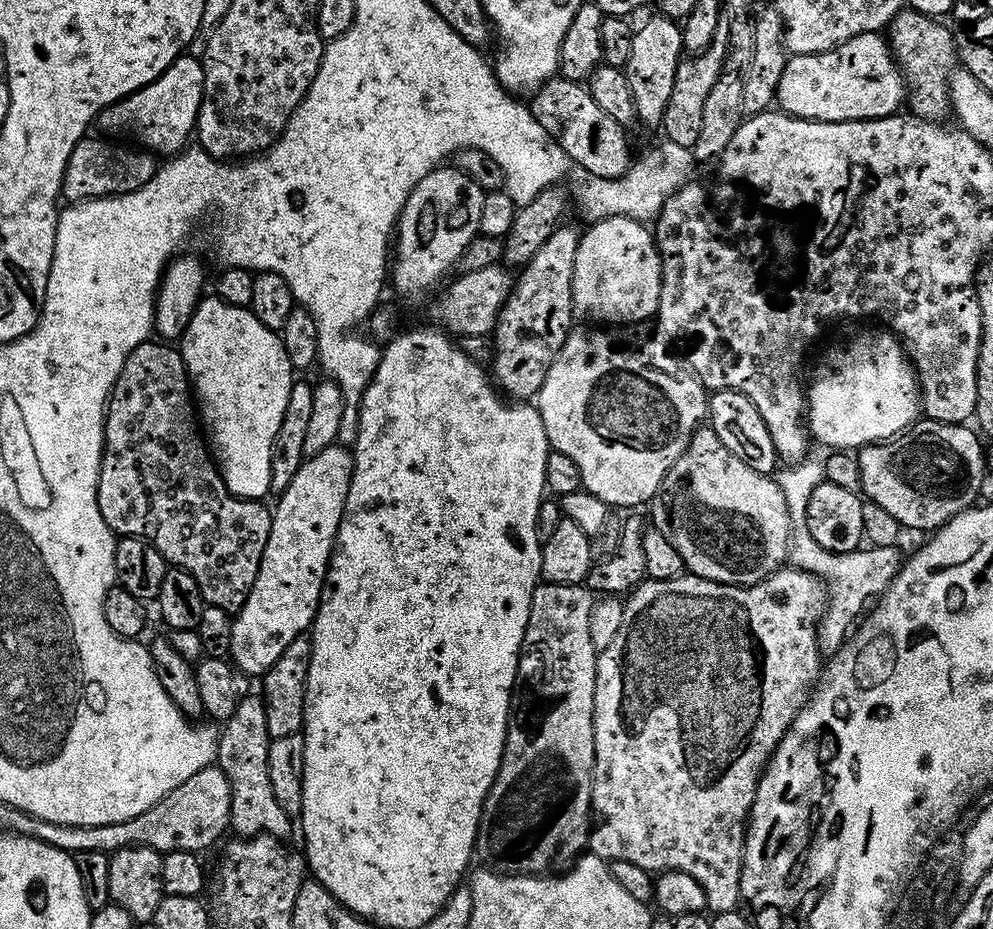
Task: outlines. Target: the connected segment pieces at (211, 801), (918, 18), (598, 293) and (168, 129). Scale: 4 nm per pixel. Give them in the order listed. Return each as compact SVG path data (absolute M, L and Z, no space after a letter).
M213 766L194 774L190 782L183 784L163 804L159 804L145 816L114 826L77 828L67 833L66 840L69 845L79 844L84 852L115 854L124 848L143 846L153 848L155 852L161 854L169 852L204 854L207 848L214 847L227 832L230 832L232 798L232 781L219 766Z
M901 10L886 32L892 55L906 85L906 104L922 120L943 121L950 112L950 81L952 71L958 68L958 53L953 29L931 16L915 10Z
M608 216L589 228L592 229L581 235L576 245L572 279L575 315L596 326L643 325L661 311L665 299L662 252L653 229L629 216Z
M185 54L179 60L173 62L170 70L162 73L153 84L146 86L142 90L138 90L134 94L123 96L118 102L114 102L111 106L104 109L98 117L98 124L101 124L105 128L105 130L103 129L105 133L111 134L116 138L124 138L120 136L141 136L149 144L145 145L156 154L168 152L172 147L176 147L176 150L183 149L185 147L184 139L191 132L193 135L197 131L200 119L200 107L204 105L205 86L206 74L204 73L203 63L197 57L195 60L192 54Z

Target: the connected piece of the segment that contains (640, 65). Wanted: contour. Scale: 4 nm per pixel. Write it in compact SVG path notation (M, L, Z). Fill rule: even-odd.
M656 14L649 24L641 26L633 35L631 52L626 65L627 75L632 85L633 102L636 104L636 115L648 124L659 125L668 109L670 98L674 94L674 82L678 70L685 59L681 25L675 19Z

